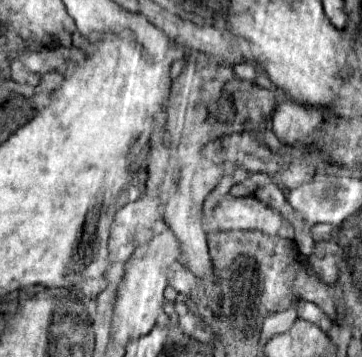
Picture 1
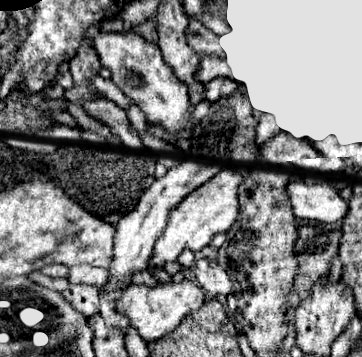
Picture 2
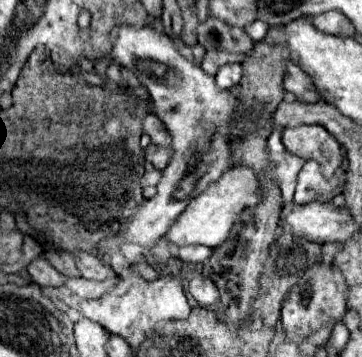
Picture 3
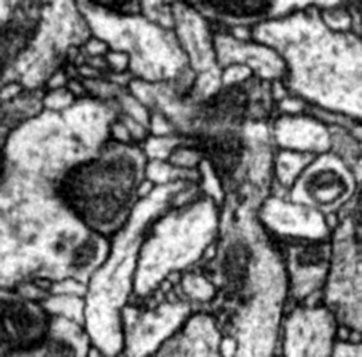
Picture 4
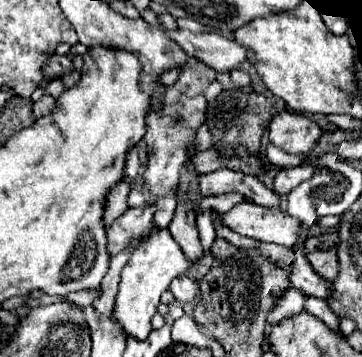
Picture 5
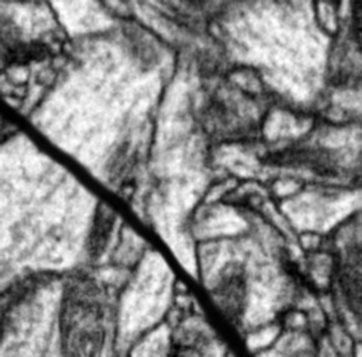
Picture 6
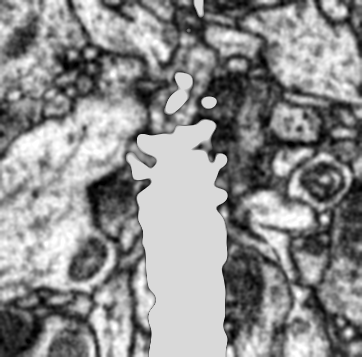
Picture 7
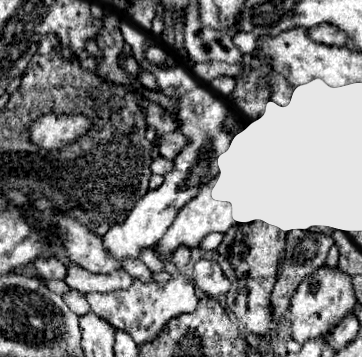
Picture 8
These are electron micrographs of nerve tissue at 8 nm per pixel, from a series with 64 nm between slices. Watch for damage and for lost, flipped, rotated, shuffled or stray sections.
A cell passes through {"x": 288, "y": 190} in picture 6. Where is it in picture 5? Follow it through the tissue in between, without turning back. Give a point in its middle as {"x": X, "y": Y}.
{"x": 287, "y": 179}

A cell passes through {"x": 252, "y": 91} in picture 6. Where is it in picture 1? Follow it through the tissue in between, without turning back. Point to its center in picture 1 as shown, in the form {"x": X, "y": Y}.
{"x": 248, "y": 72}

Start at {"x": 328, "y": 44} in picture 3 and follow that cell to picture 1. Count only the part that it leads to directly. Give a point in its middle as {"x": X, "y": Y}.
{"x": 288, "y": 39}

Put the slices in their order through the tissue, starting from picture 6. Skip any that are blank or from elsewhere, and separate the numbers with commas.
6, 1, 5, 7, 4, 2, 8, 3

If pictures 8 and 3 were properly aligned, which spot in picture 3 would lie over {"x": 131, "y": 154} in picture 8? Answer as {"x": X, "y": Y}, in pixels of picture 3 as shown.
{"x": 126, "y": 161}

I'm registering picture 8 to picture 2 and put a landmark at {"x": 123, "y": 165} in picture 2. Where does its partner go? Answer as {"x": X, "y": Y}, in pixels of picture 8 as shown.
{"x": 115, "y": 175}

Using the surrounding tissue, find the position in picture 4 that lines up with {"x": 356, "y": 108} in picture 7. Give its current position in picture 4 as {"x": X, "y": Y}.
{"x": 360, "y": 116}

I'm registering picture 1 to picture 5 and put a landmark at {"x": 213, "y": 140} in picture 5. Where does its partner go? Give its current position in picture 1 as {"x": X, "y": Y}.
{"x": 216, "y": 133}

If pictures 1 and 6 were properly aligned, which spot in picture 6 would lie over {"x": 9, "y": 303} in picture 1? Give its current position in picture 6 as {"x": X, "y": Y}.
{"x": 23, "y": 291}

